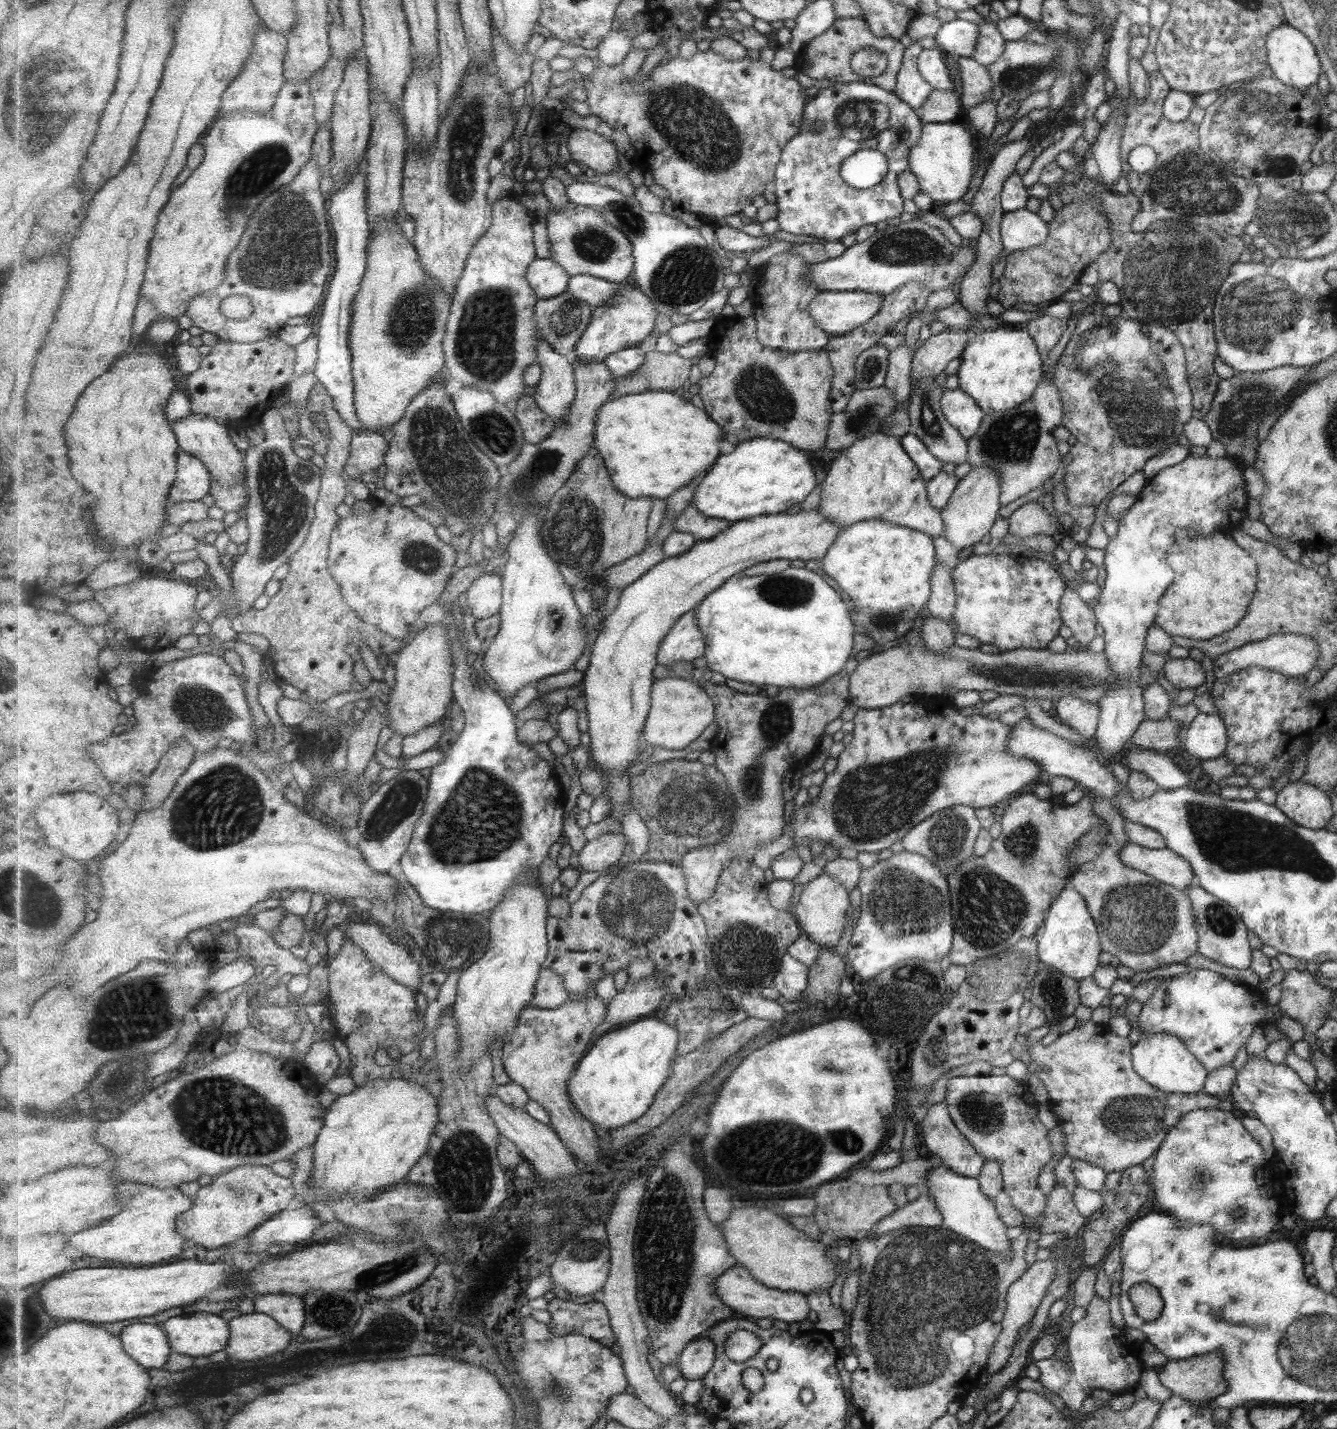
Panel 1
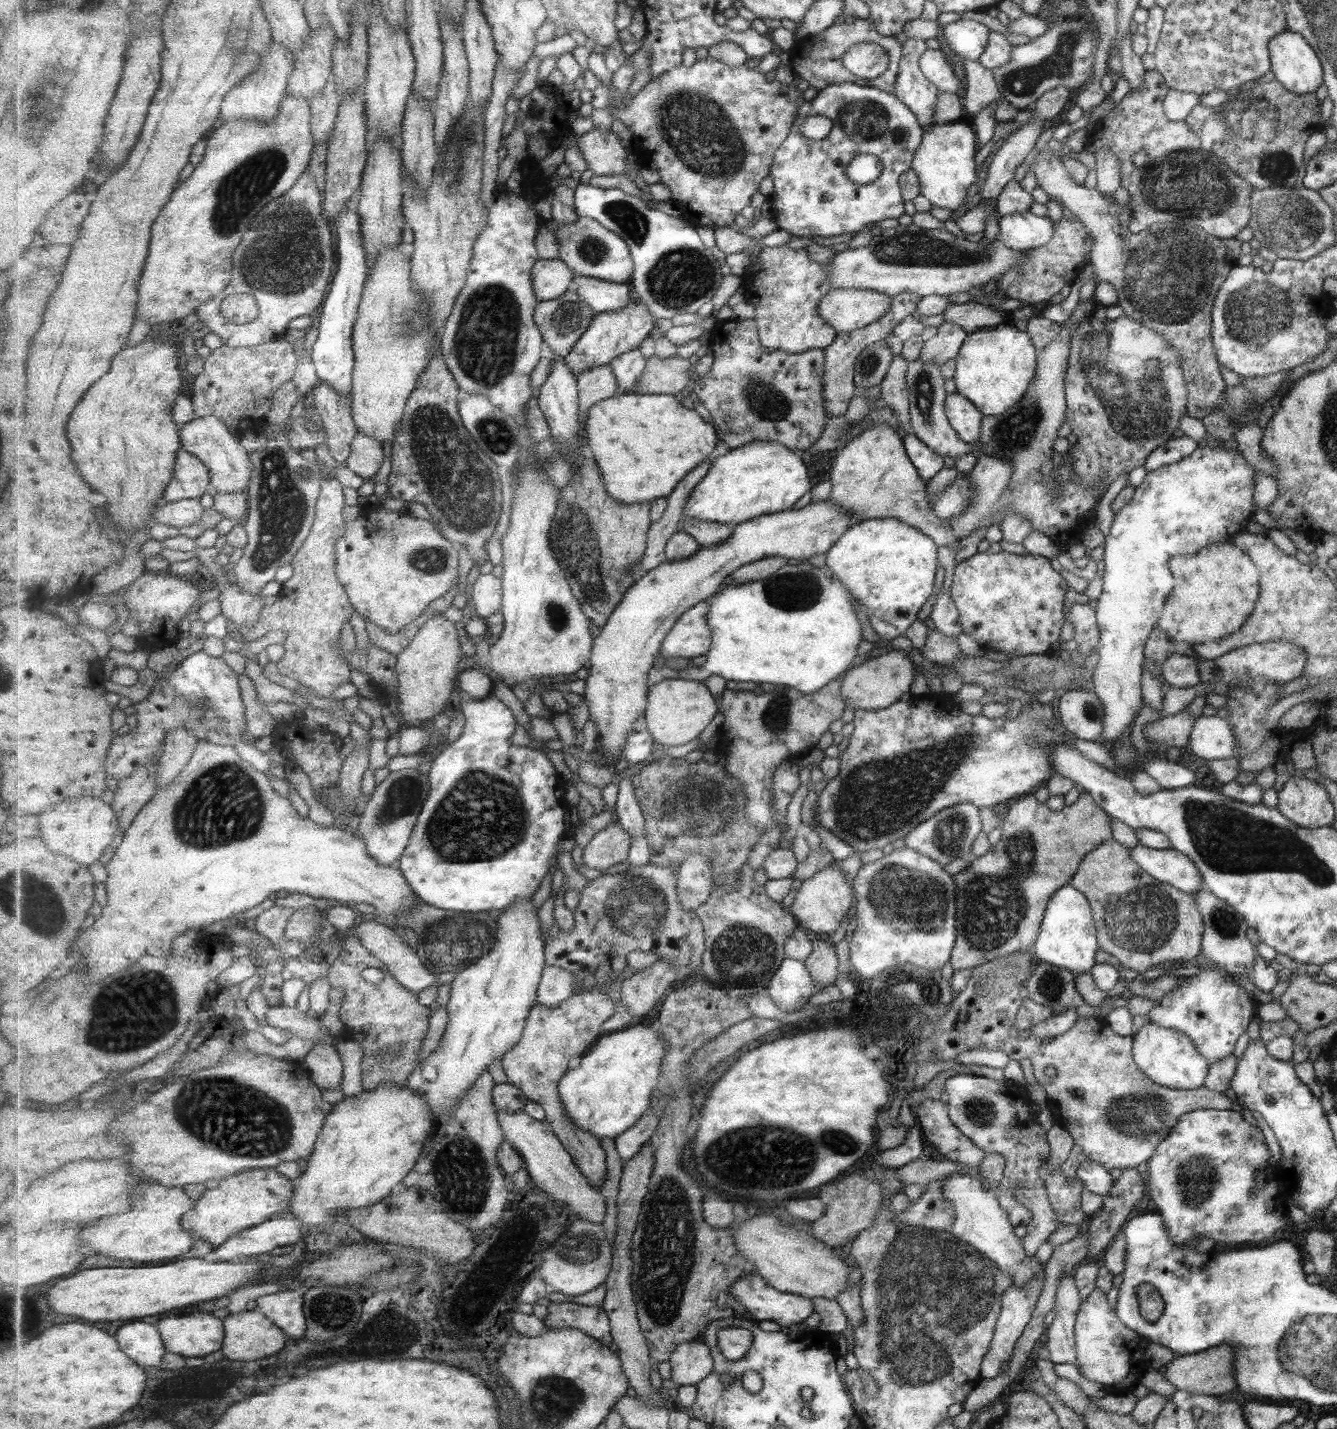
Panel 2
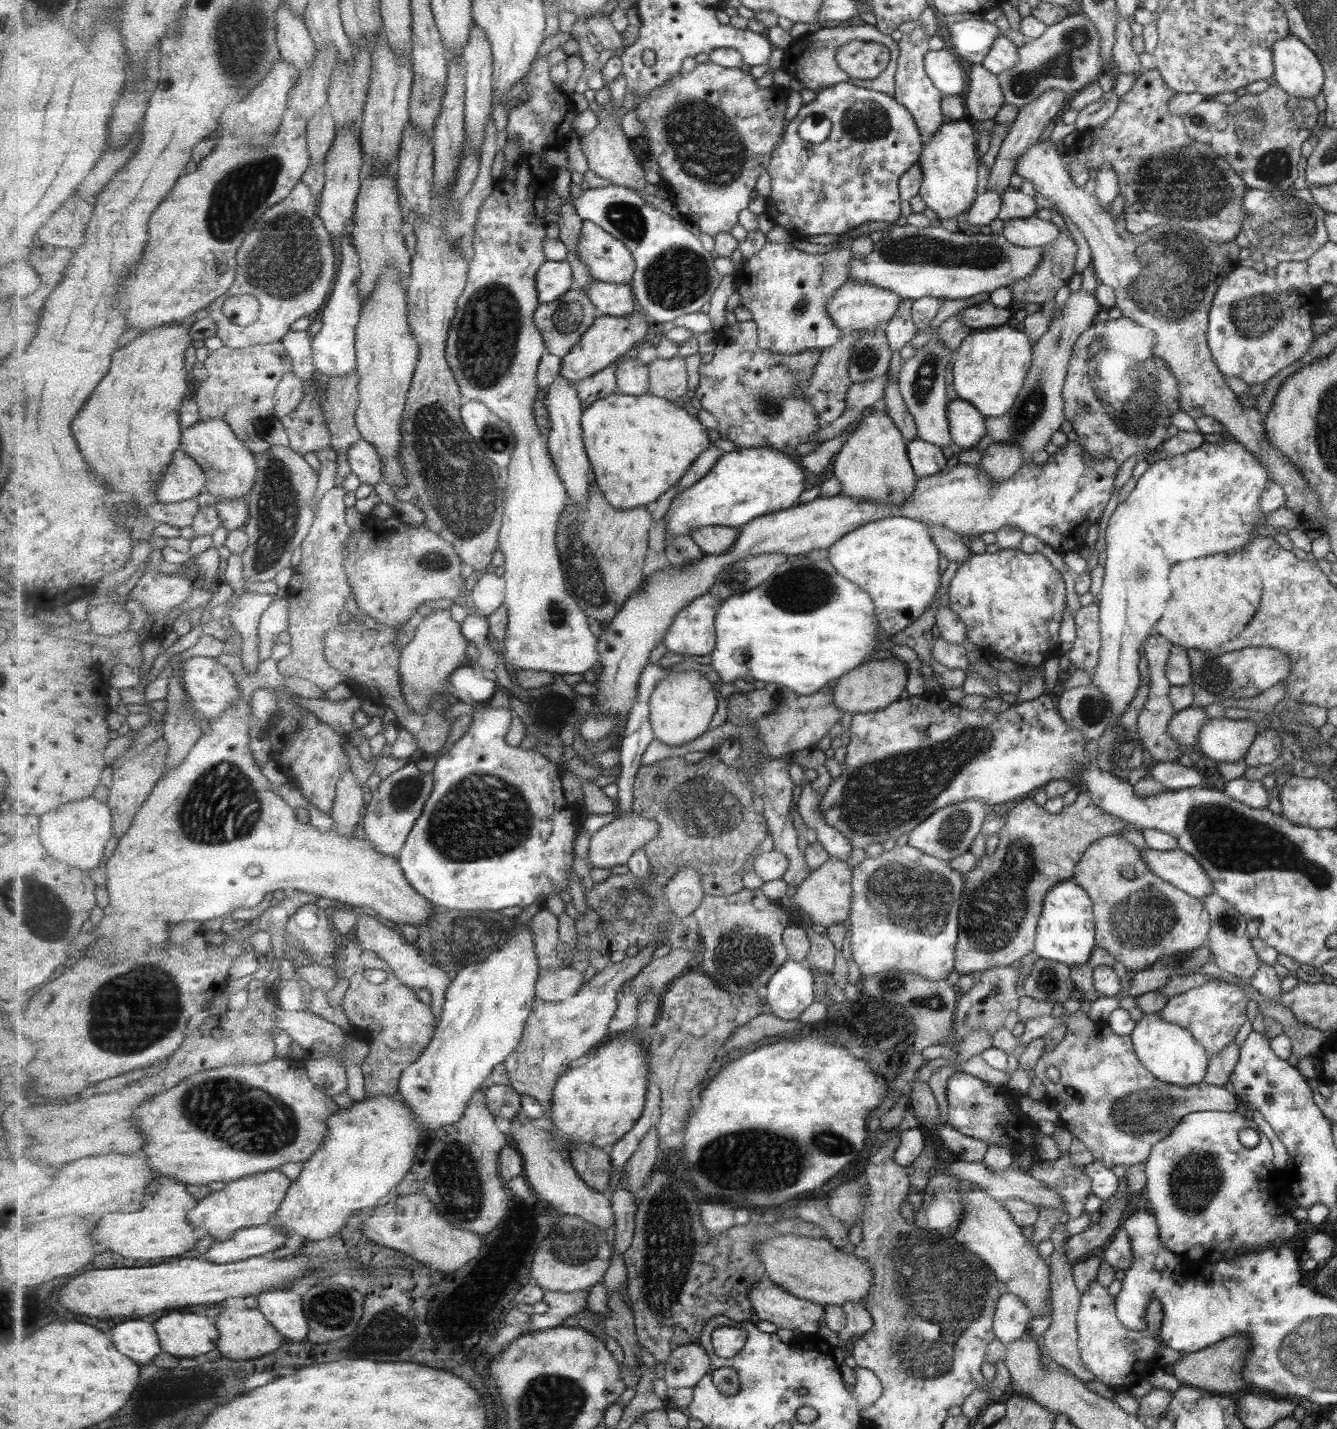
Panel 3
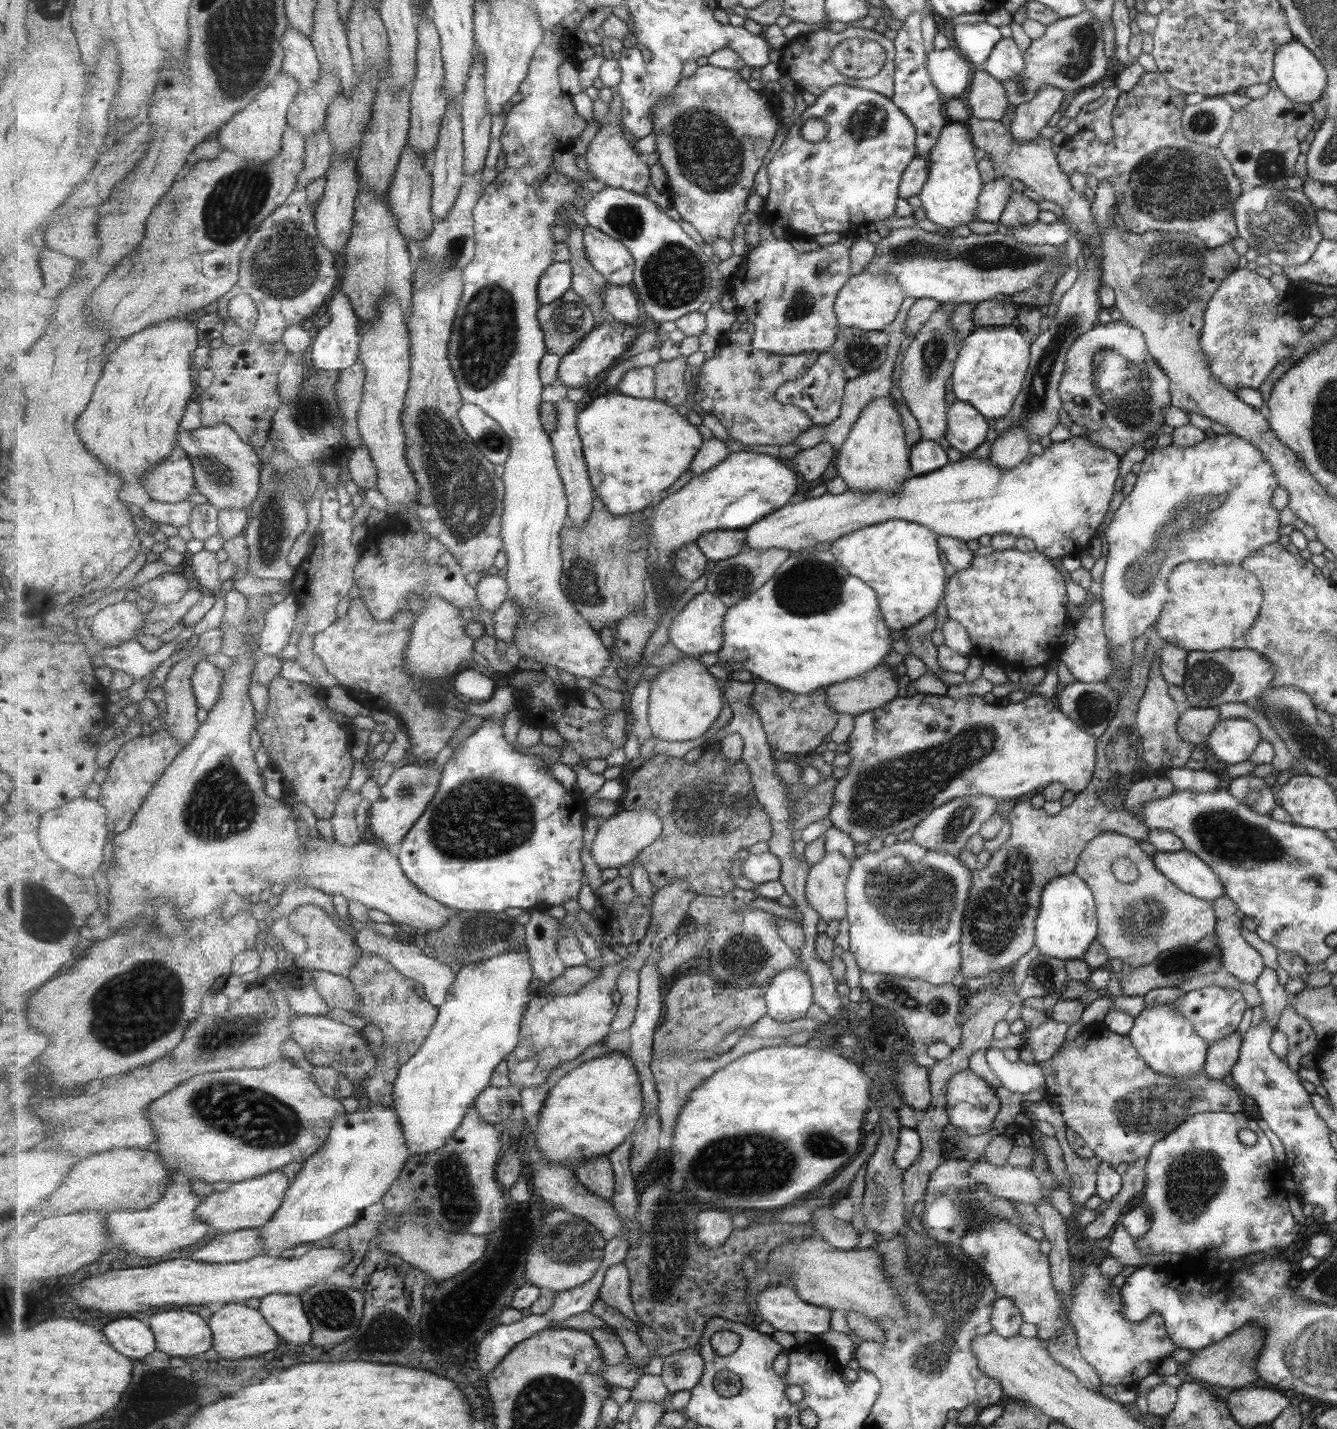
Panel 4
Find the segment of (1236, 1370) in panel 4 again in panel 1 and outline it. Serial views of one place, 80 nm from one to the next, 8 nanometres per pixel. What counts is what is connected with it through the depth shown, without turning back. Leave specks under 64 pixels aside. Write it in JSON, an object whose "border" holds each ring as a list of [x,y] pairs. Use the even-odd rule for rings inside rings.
{"border":[[[1213,1352],[1201,1357],[1167,1360],[1158,1379],[1172,1396],[1188,1402],[1206,1402],[1225,1392],[1227,1385],[1221,1372],[1221,1355]]]}

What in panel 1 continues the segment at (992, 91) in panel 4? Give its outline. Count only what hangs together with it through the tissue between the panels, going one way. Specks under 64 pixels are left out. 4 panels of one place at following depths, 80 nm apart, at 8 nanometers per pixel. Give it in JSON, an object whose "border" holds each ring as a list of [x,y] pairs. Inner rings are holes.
{"border":[[[959,56],[957,59],[959,78],[961,78],[960,104],[971,108],[984,100],[985,93],[992,88],[986,67],[971,57]]]}

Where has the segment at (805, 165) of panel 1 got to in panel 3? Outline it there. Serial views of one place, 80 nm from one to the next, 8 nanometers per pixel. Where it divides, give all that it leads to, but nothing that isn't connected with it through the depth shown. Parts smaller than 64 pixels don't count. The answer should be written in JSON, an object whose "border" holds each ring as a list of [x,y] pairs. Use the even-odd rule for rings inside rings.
{"border":[[[838,82],[820,90],[816,97],[801,106],[798,114],[786,127],[783,139],[773,154],[768,174],[772,178],[772,193],[767,198],[766,217],[773,225],[784,227],[797,237],[841,235],[863,222],[889,222],[900,218],[900,177],[919,160],[920,130],[909,111],[892,95],[881,91]],[[811,115],[823,115],[831,121],[829,136],[819,144],[800,137],[801,123]]]}

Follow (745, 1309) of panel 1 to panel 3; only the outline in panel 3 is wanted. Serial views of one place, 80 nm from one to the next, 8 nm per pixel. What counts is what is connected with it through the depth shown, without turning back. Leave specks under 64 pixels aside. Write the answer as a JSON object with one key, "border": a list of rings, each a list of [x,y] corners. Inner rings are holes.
{"border":[[[769,1277],[748,1290],[756,1320],[767,1320],[778,1328],[798,1328],[810,1342],[815,1341],[817,1322],[824,1316],[824,1307],[791,1294]]]}

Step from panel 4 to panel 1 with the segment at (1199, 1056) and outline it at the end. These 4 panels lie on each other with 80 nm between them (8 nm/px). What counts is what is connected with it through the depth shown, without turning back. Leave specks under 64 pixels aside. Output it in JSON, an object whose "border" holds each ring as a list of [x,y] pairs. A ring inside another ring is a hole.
{"border":[[[1161,1032],[1157,1034],[1142,1034],[1140,1039],[1131,1048],[1132,1067],[1145,1082],[1156,1087],[1157,1090],[1171,1094],[1191,1094],[1204,1088],[1207,1071],[1184,1045],[1183,1039],[1175,1034]]]}

